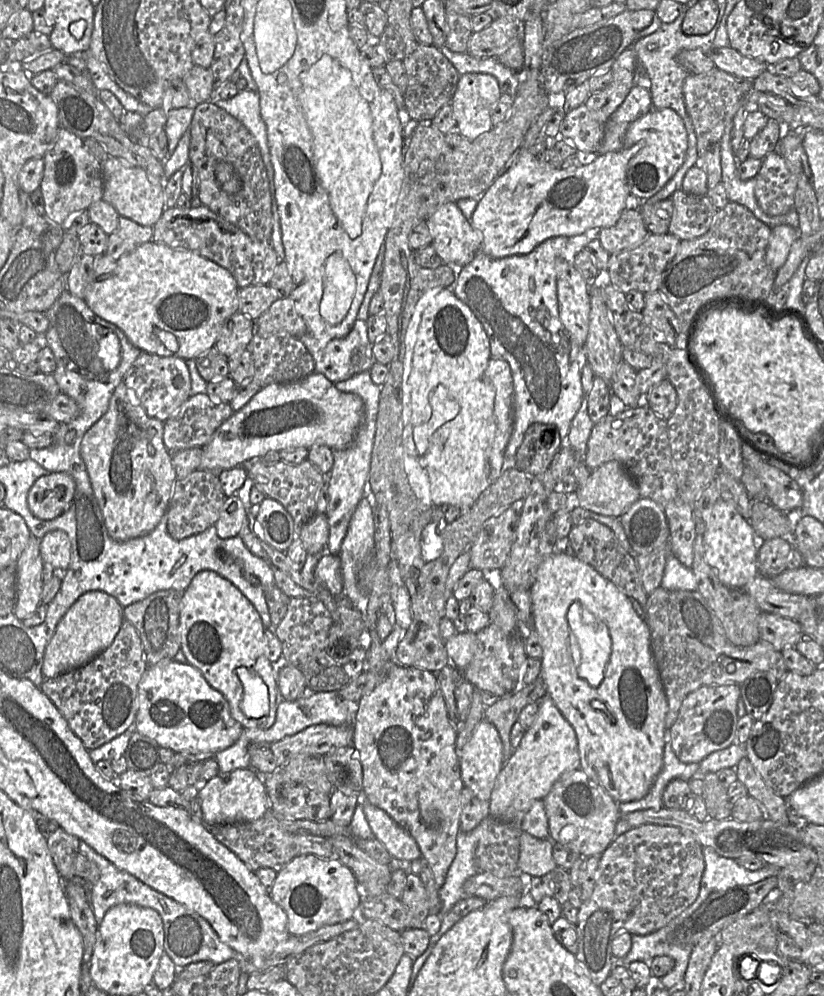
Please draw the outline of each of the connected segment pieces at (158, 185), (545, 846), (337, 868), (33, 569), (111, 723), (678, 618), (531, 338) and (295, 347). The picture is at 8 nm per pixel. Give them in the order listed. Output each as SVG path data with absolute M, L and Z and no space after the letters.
M109 157L102 164L104 190L102 200L111 204L121 217L126 217L139 225L153 227L166 209L164 183L142 168Z
M523 831L520 836L519 870L530 876L543 876L553 872L557 867L553 848L551 838L540 839Z
M298 855L277 872L272 890L272 900L287 914L290 935L301 936L320 928L341 923L358 914L361 894L357 890L357 880L350 868L337 857L320 858L315 855Z
M31 536L16 564L16 602L14 614L22 621L41 604L43 559L40 539Z
M124 619L108 648L81 667L45 679L40 689L57 707L85 748L92 750L122 734L136 720L138 685L147 667L139 633L131 622Z
M659 587L648 599L646 622L651 632L652 653L668 703L666 729L675 723L686 696L700 687L741 685L752 674L761 671L773 674L780 681L789 671L782 651L767 641L760 640L747 647L734 645L698 590L667 590Z
M591 228L581 235L551 238L526 255L494 259L479 252L459 272L454 295L482 324L490 342L491 358L506 360L512 373L513 429L504 453L503 471L514 468L517 449L531 424L554 425L561 441L565 440L581 406L585 396L581 369L587 358L560 319L556 261L574 264L575 256L600 230Z
M256 334L247 346L253 362L253 378L261 388L273 383L291 383L304 379L314 371L314 360L299 338L293 336L261 337Z

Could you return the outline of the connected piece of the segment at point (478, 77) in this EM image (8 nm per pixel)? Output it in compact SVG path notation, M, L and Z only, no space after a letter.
M486 73L460 75L450 102L457 131L475 139L493 128L491 116L501 96L497 79Z

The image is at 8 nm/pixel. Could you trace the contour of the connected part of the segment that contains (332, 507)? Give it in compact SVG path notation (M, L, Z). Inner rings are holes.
M369 371L358 373L347 380L335 383L335 387L339 391L359 396L363 401L364 410L362 422L351 445L342 450L332 450L334 464L328 474L329 503L326 512L330 529L326 552L332 555L339 554L352 516L360 501L369 492L368 476L380 397L380 387L372 382Z

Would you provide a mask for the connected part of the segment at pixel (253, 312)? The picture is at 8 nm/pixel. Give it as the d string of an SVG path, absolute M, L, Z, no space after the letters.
M268 285L239 288L238 311L254 321L277 299L275 291Z

